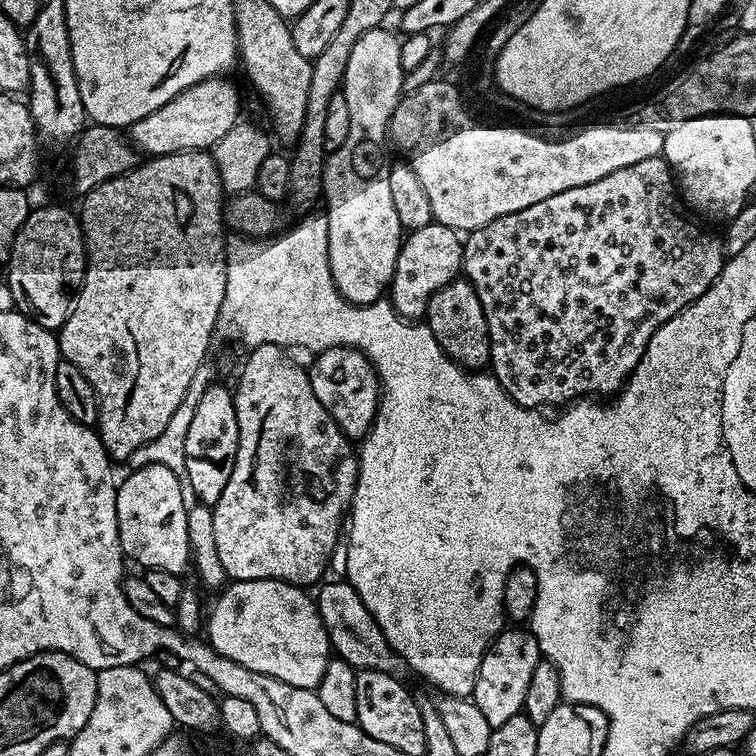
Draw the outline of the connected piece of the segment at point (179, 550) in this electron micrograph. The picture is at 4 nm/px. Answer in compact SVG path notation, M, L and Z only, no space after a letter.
M146 465L133 468L128 472L125 480L119 481L116 490L116 513L118 514L118 534L120 545L125 557L136 564L141 564L141 569L166 570L170 574L180 576L190 568L190 553L188 550L188 531L186 530L186 514L189 505L184 504L186 488L181 477L174 470L162 465Z

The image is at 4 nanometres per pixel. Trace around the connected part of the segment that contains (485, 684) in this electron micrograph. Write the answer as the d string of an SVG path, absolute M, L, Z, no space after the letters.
M505 627L493 640L478 666L470 697L472 703L478 706L478 710L482 710L486 722L492 729L502 726L502 722L510 722L510 718L521 715L526 698L526 686L530 686L534 666L538 666L541 659L536 636L527 627Z

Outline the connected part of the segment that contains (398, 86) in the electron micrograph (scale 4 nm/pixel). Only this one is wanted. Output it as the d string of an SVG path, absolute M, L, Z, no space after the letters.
M381 26L362 34L362 38L354 42L354 50L350 50L344 82L341 84L346 106L349 107L349 133L342 146L325 157L323 168L322 194L326 202L328 261L336 288L343 294L344 300L354 305L373 304L385 295L404 239L404 231L391 200L388 123L406 88L406 68L403 68L404 60L400 57L399 38L386 29Z

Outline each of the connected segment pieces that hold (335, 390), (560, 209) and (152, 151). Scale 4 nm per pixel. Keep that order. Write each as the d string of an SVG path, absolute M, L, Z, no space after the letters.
M328 348L315 357L312 368L307 369L310 382L314 386L314 394L322 406L326 406L328 413L338 422L338 426L349 438L363 438L372 429L376 420L376 407L380 405L380 379L372 363L367 360L363 352L357 348Z
M658 155L646 158L642 162L634 162L634 166L626 166L626 170L614 170L614 174L598 178L598 182L574 186L570 190L562 190L562 194L550 194L550 198L542 198L542 202L526 206L526 210L494 218L494 222L490 222L485 228L476 228L467 233L463 241L462 272L474 286L478 302L482 302L482 310L486 314L486 326L492 347L491 375L508 391L514 402L518 402L523 408L544 410L547 404L568 406L585 398L608 398L619 393L638 366L655 332L663 324L670 322L670 318L674 318L688 304L696 301L720 277L720 271L726 263L721 237L711 236L710 233L703 232L698 225L691 224L680 213L679 207L681 208L678 203L678 185L676 177L672 175L672 167L663 155Z
M228 78L203 80L179 92L166 106L158 106L146 118L138 118L127 129L126 135L133 148L145 157L165 156L171 152L211 150L238 121L240 116L240 92Z

